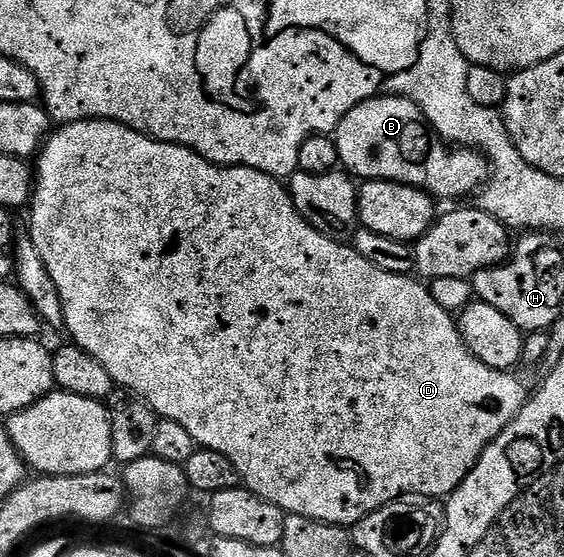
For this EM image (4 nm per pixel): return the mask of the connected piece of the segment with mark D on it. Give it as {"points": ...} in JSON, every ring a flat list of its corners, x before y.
{"points":[[68,121,59,124,51,132,36,154,34,196,28,206,29,213,28,228,32,235,32,243,36,243,40,255,44,258,44,267,48,267,49,273,52,274,52,280,56,283,56,291,60,291,60,299,64,303,64,319,66,320,64,329,65,332,68,331,74,336,71,337,73,344,88,351,88,355,92,355,92,359,100,359,100,363,104,363,104,371,108,371,108,375,112,375,115,386,133,393,136,397,141,397,143,401,154,408,154,412,161,420,180,423,180,427,184,427,184,431,188,431,188,435,192,435,192,439,199,447,220,451,220,455,232,459,236,471,240,471,242,476,242,485,257,497,263,497,268,503,276,503,276,507,280,507,287,515,316,519,329,525,353,527,359,521,363,521,369,513,375,513,380,507,387,505,389,501,409,497,414,499,449,498,450,494,460,487,463,479,474,470,474,465,482,458,483,451,508,428,516,414,522,410,523,405,532,396,532,385,530,389,526,378,518,378,517,372,514,371,488,367,484,363,480,363,480,359,476,359,476,355,472,355,472,351,468,351,458,330,457,320,448,311,444,311,444,307,440,307,440,303,436,303,436,299,432,299,429,288,421,280,404,273,380,271,380,267,368,263,368,259,364,259,364,255,360,255,354,250,353,244,334,241,328,235,316,231,316,227,309,225,300,215,300,211,296,211,294,200,290,198,289,188,279,178,269,177,268,174,256,171,252,167,214,165,188,145,156,141,147,133,141,133,115,121]]}

